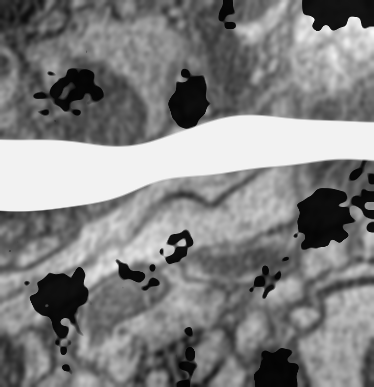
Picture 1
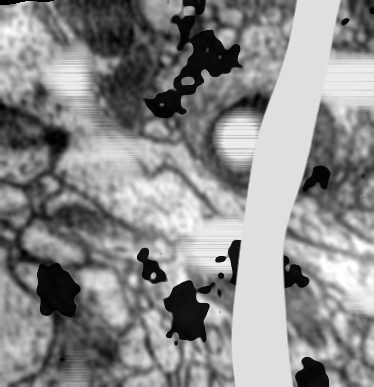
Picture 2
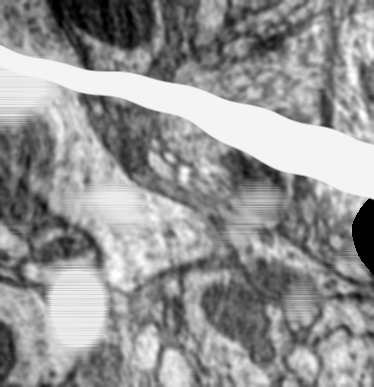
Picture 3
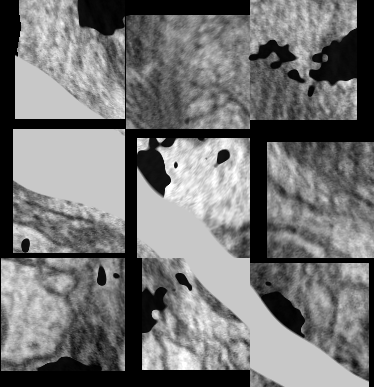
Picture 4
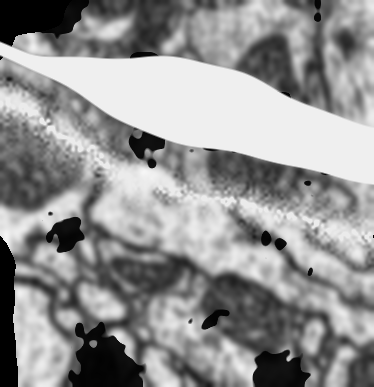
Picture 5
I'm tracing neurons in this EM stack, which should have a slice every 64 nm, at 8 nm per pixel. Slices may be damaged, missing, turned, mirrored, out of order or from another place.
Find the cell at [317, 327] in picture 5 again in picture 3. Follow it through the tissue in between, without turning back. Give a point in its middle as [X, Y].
[302, 360]

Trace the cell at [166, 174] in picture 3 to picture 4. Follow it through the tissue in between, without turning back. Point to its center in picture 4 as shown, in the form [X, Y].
[201, 106]

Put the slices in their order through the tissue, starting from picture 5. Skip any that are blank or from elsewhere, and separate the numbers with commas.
5, 1, 2, 4, 3

